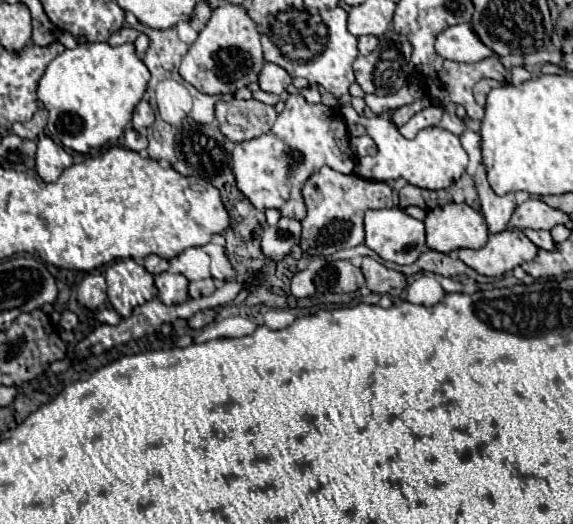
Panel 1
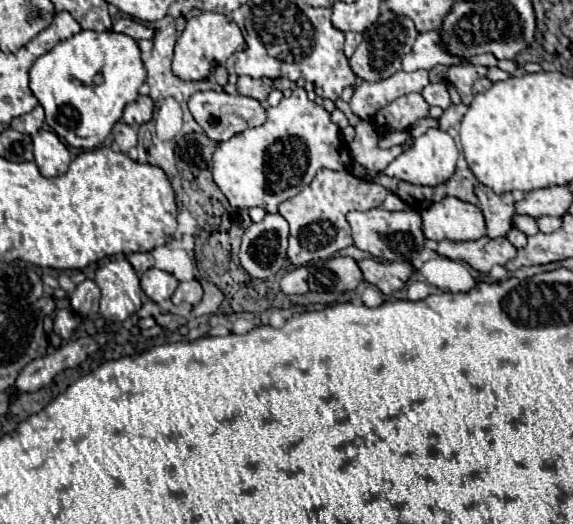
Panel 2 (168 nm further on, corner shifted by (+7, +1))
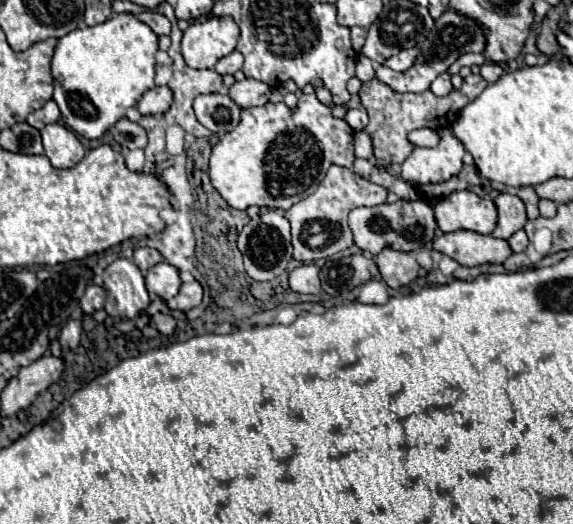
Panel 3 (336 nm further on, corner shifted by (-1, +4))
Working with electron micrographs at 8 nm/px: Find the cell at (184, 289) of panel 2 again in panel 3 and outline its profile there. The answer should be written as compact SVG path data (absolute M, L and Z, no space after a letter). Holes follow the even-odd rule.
M195 280L195 282L183 284L181 290L179 290L179 294L173 300L169 300L167 304L169 304L171 310L183 310L183 312L187 312L187 310L199 306L201 304L201 298L203 298L203 288Z

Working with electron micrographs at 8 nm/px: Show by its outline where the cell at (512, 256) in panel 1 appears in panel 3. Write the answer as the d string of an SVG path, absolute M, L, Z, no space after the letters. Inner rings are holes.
M469 230L439 234L433 240L433 248L445 256L451 256L461 266L479 266L485 262L501 264L513 254L507 240L495 236L483 236Z

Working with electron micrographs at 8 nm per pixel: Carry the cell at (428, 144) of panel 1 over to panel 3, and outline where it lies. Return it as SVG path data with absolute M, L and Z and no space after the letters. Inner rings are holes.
M451 128L439 130L439 144L433 148L413 148L411 156L401 164L401 178L419 186L419 184L435 184L435 182L445 182L453 176L459 174L463 166L463 154L465 148L461 140L453 134Z

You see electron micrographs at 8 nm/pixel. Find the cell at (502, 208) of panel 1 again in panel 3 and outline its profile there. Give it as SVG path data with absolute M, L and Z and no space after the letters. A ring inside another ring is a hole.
M501 192L497 194L497 198L493 200L497 206L497 228L493 230L495 238L503 238L507 240L511 234L515 234L517 230L521 230L527 222L525 216L525 204L519 196L511 194L511 192Z

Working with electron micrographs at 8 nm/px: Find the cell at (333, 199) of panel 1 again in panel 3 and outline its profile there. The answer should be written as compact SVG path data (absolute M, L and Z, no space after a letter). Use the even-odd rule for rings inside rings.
M331 166L327 170L327 176L323 178L321 186L301 202L293 204L285 216L291 222L291 234L293 234L293 258L299 262L311 262L319 258L333 256L341 250L347 250L353 246L353 234L347 224L349 210L357 206L377 206L387 199L387 190L379 184L373 184L361 176L357 176L353 170L343 166Z

